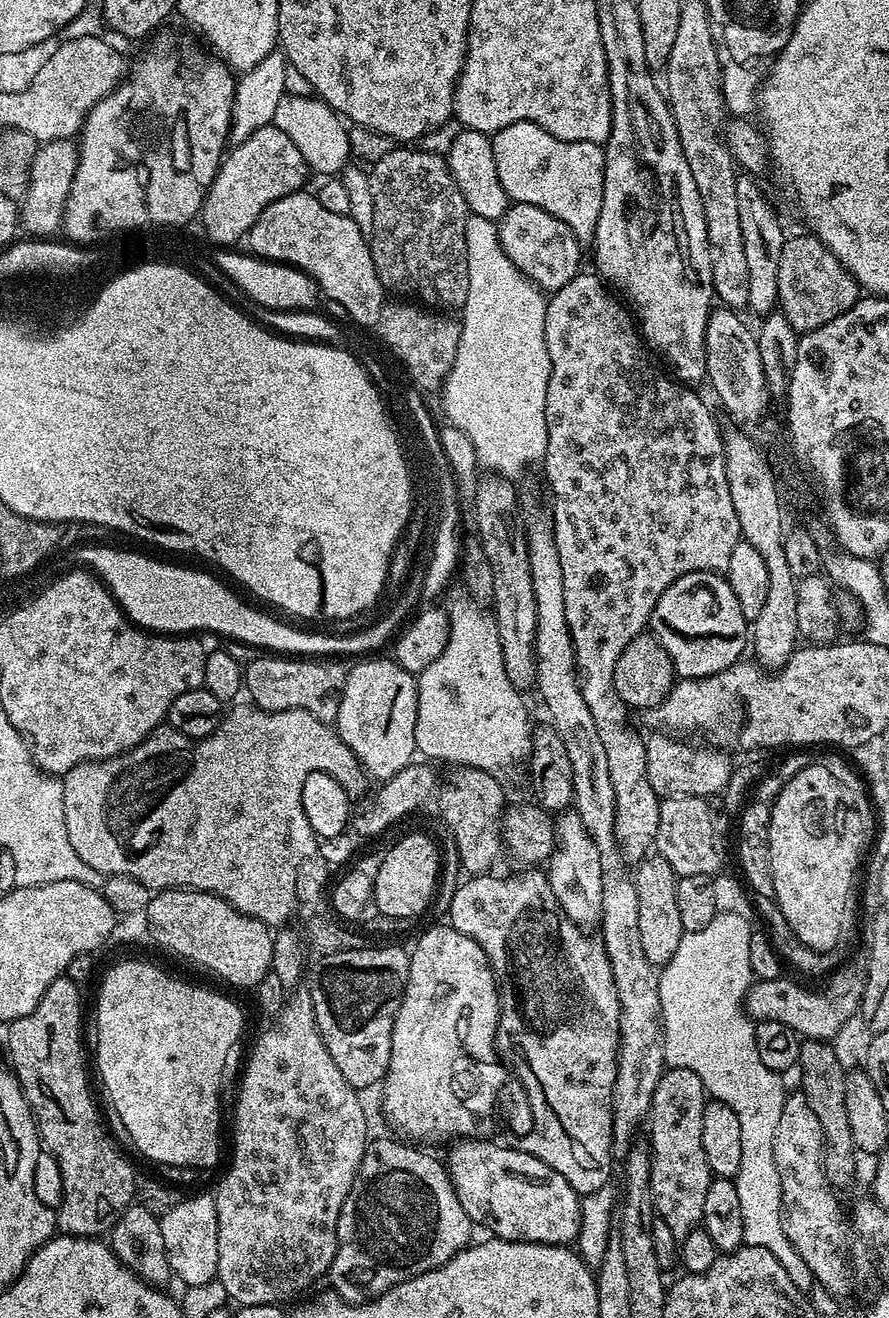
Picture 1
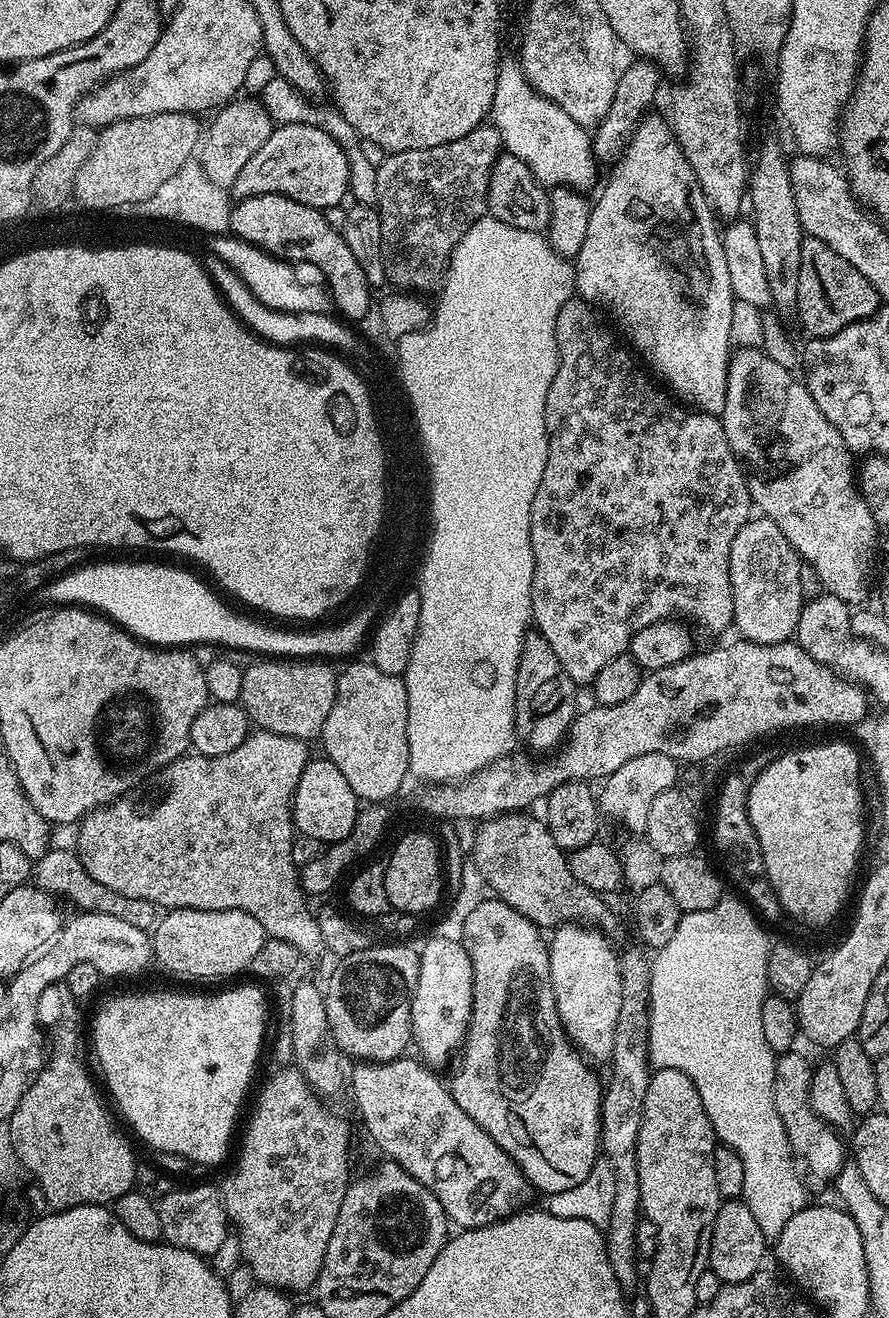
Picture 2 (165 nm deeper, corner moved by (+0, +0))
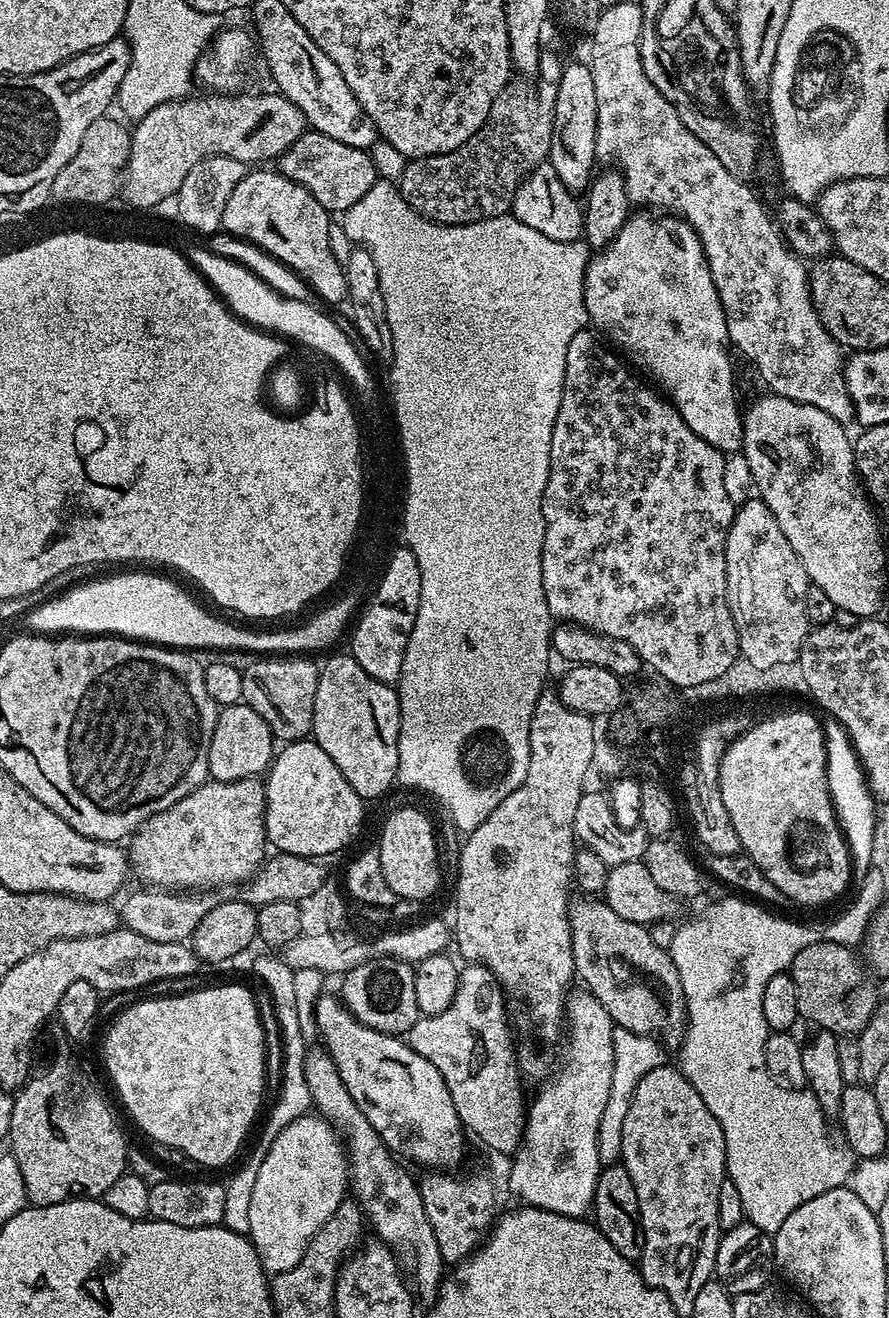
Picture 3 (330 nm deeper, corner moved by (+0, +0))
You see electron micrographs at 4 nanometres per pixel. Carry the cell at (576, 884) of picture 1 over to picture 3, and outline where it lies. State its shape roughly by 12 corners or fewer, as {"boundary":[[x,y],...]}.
{"boundary":[[565,1001],[566,1052],[529,1103],[509,1188],[576,1219],[592,1207],[615,1024]]}

